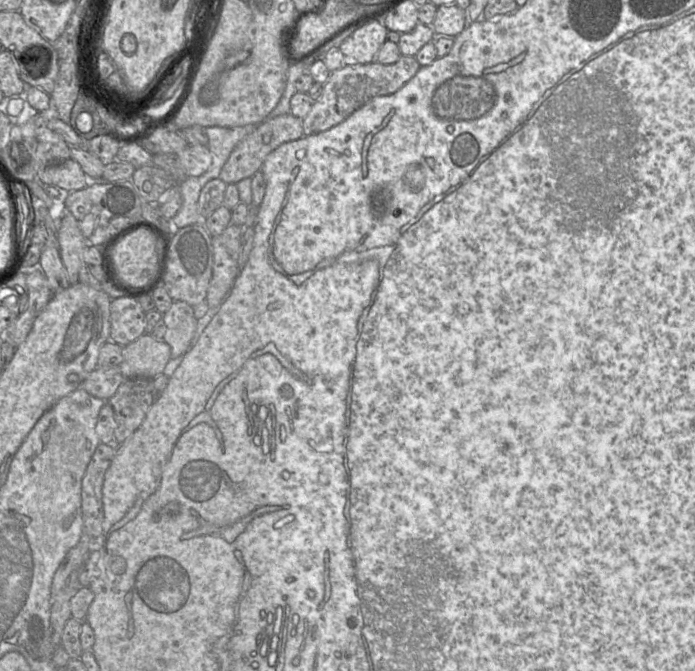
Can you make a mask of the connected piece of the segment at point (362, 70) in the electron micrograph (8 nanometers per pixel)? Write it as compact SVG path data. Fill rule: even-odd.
M401 54L399 60L393 64L381 64L375 60L366 64L346 64L332 71L323 84L320 97L313 102L311 110L302 120L304 135L320 133L341 123L373 97L395 93L417 73L420 67L415 56Z

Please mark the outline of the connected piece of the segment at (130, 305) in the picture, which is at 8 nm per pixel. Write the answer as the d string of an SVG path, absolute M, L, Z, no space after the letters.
M119 297L110 304L110 341L124 347L145 334L145 312L138 299Z

